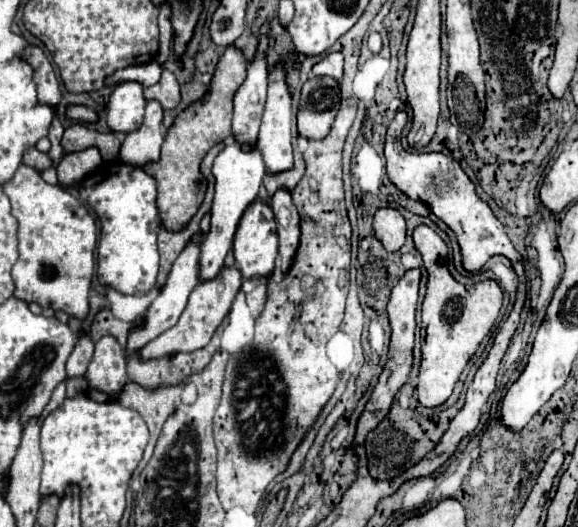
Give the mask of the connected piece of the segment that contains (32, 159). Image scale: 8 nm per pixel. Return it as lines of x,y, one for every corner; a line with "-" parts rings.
31,148
31,150
27,150
25,152
25,156
23,156
23,162
27,164
27,166
33,166
35,170
47,170
49,166
51,166
51,158
47,156
47,154
43,154
43,152
39,152
37,148

